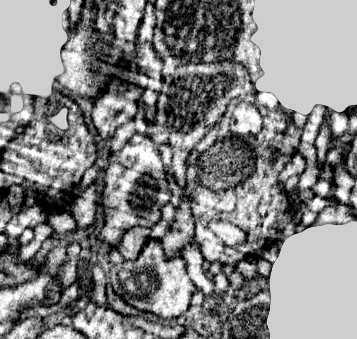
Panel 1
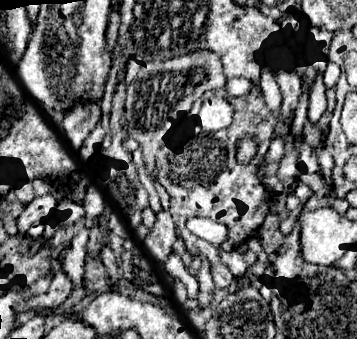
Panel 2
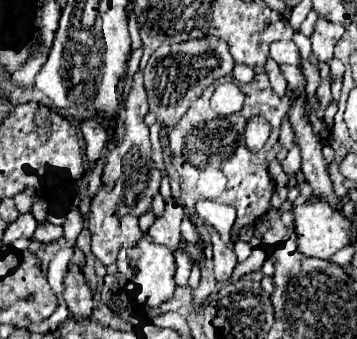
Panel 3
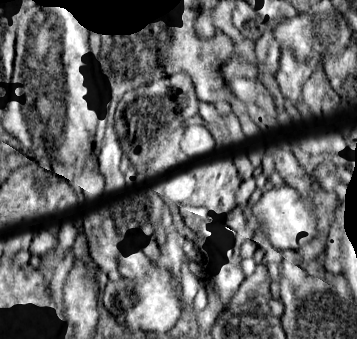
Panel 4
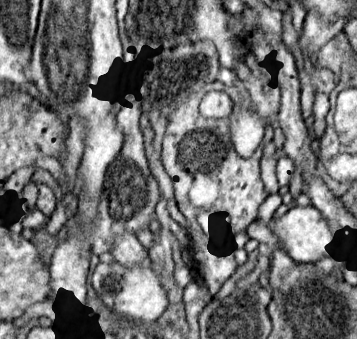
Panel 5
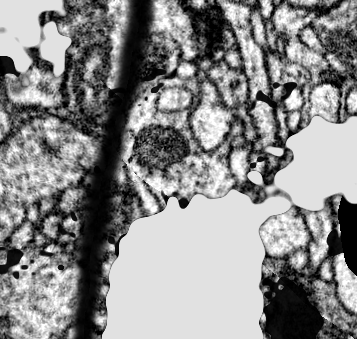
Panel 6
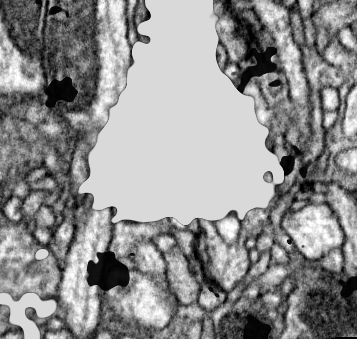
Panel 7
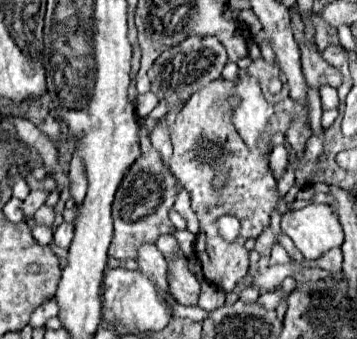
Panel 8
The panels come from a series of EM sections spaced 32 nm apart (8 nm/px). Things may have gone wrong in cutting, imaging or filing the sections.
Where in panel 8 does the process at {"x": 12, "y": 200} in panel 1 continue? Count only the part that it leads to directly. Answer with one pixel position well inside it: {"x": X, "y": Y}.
{"x": 13, "y": 210}

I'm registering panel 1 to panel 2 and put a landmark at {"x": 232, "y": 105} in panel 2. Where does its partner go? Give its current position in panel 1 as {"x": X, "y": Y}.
{"x": 260, "y": 112}

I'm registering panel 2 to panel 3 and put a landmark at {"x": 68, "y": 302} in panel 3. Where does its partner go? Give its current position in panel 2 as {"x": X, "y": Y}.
{"x": 84, "y": 285}

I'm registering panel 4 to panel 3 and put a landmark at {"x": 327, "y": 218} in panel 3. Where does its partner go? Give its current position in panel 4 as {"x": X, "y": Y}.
{"x": 297, "y": 201}

